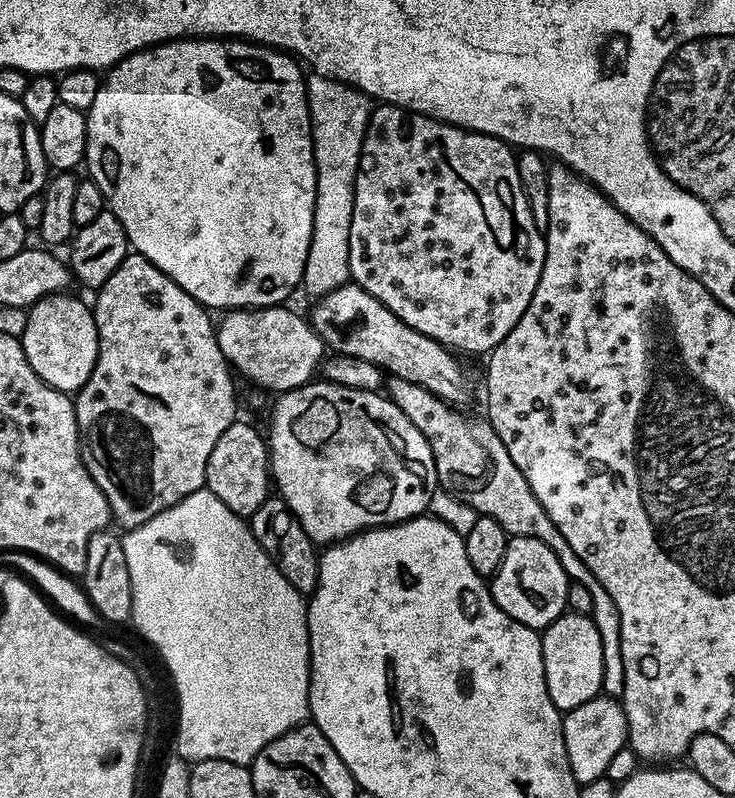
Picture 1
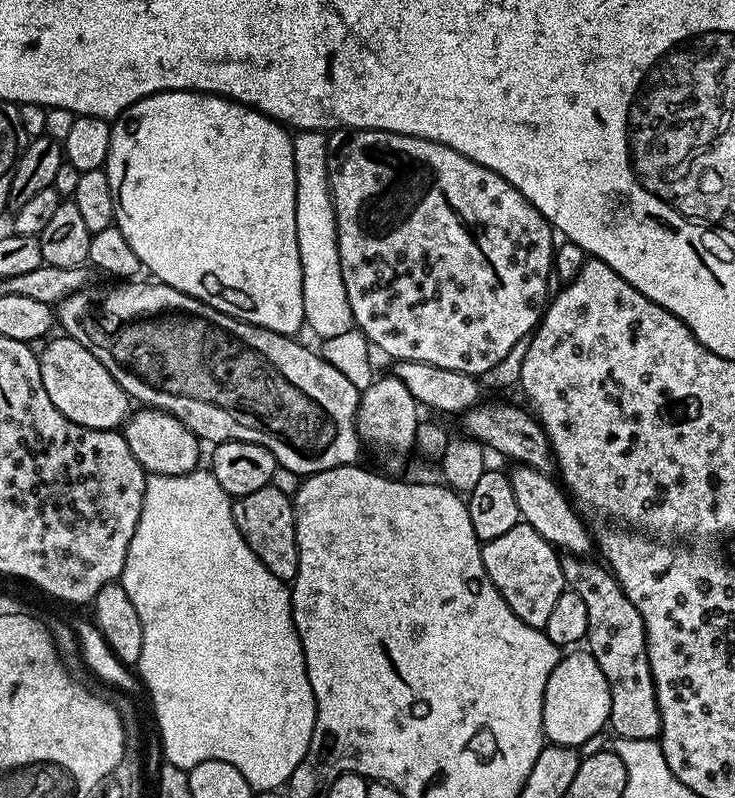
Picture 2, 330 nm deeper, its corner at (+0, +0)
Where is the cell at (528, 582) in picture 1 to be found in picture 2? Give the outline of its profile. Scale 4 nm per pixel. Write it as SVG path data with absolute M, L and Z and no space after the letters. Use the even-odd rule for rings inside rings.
M521 522L510 526L510 530L498 538L483 541L480 553L490 582L494 582L510 610L514 610L522 622L543 630L558 598L566 591L557 549L546 542L534 526Z

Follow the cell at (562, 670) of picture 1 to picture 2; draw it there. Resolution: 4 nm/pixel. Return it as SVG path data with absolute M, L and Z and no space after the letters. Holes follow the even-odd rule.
M572 650L572 652L567 656L567 654L561 655L558 666L552 668L552 673L550 678L546 682L546 690L544 691L544 701L542 702L542 722L544 723L544 735L546 737L548 744L561 744L567 748L579 749L580 744L584 744L587 740L592 740L596 735L599 734L603 728L606 728L608 724L608 715L610 714L610 690L608 689L608 683L606 682L606 674L602 674L602 669L598 667L598 662L594 662L591 652L587 650L581 650L581 652L576 652L580 650Z

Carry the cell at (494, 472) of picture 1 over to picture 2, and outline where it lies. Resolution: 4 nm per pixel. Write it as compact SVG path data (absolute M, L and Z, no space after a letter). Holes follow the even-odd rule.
M564 554L560 556L560 565L567 591L578 594L578 598L582 598L582 603L586 606L586 614L590 618L586 648L587 651L591 652L594 662L598 662L602 674L606 674L606 682L610 690L608 724L616 731L615 735L619 738L657 739L660 735L660 711L656 701L654 678L648 661L646 630L642 622L642 614L638 614L634 602L630 602L630 598L626 598L622 586L611 571L603 563L597 562L595 564L594 561L588 559L592 558Z

